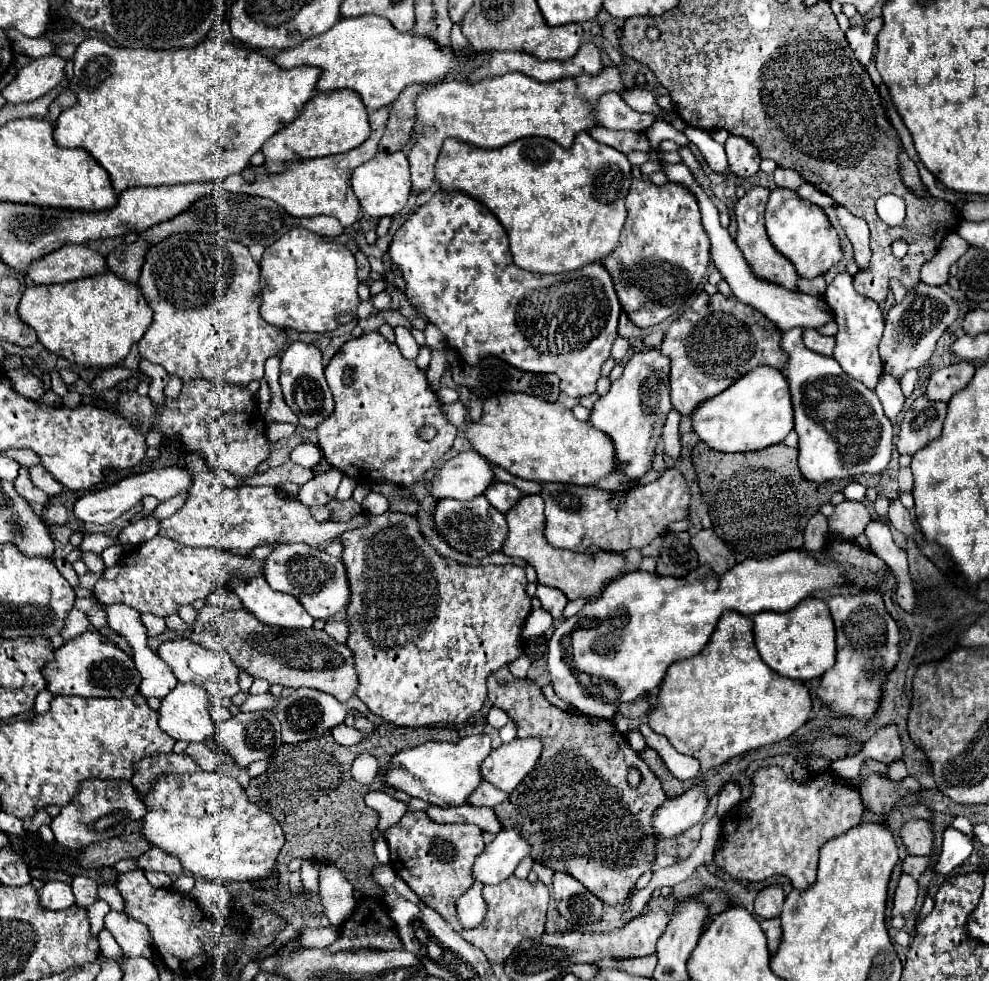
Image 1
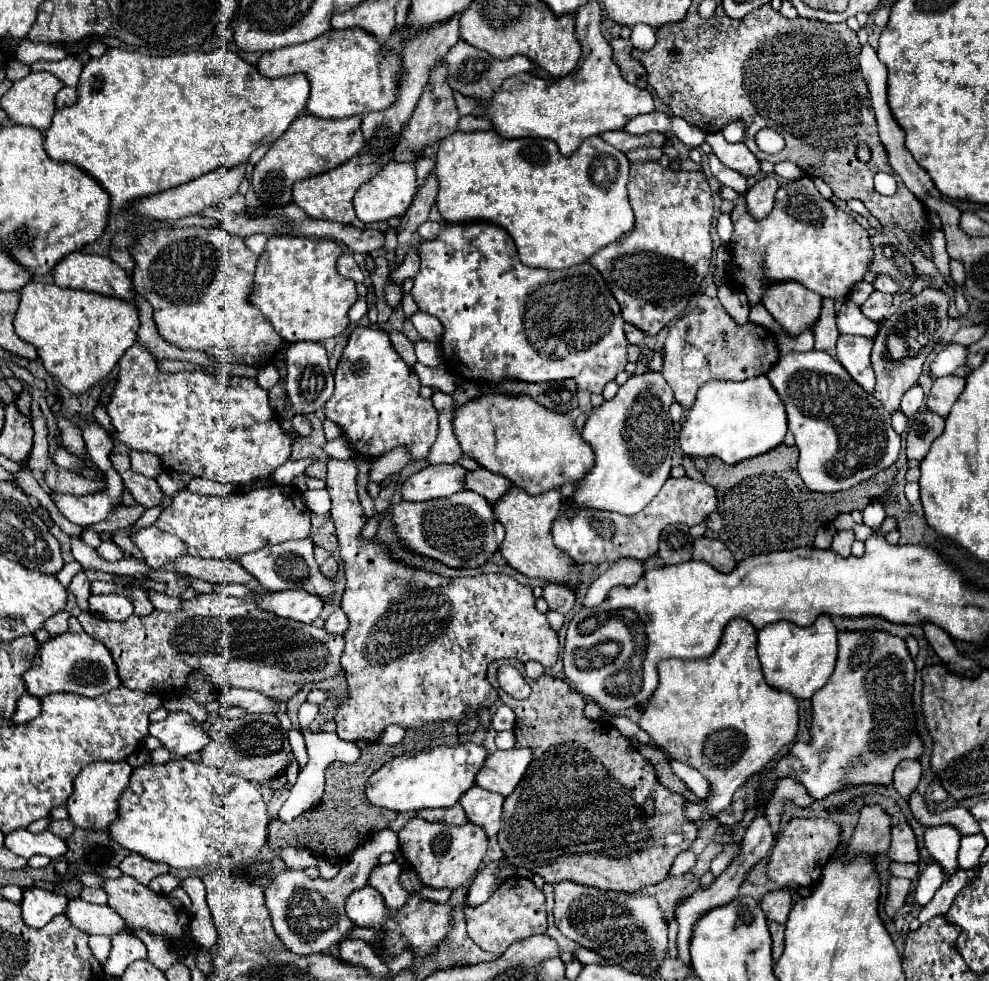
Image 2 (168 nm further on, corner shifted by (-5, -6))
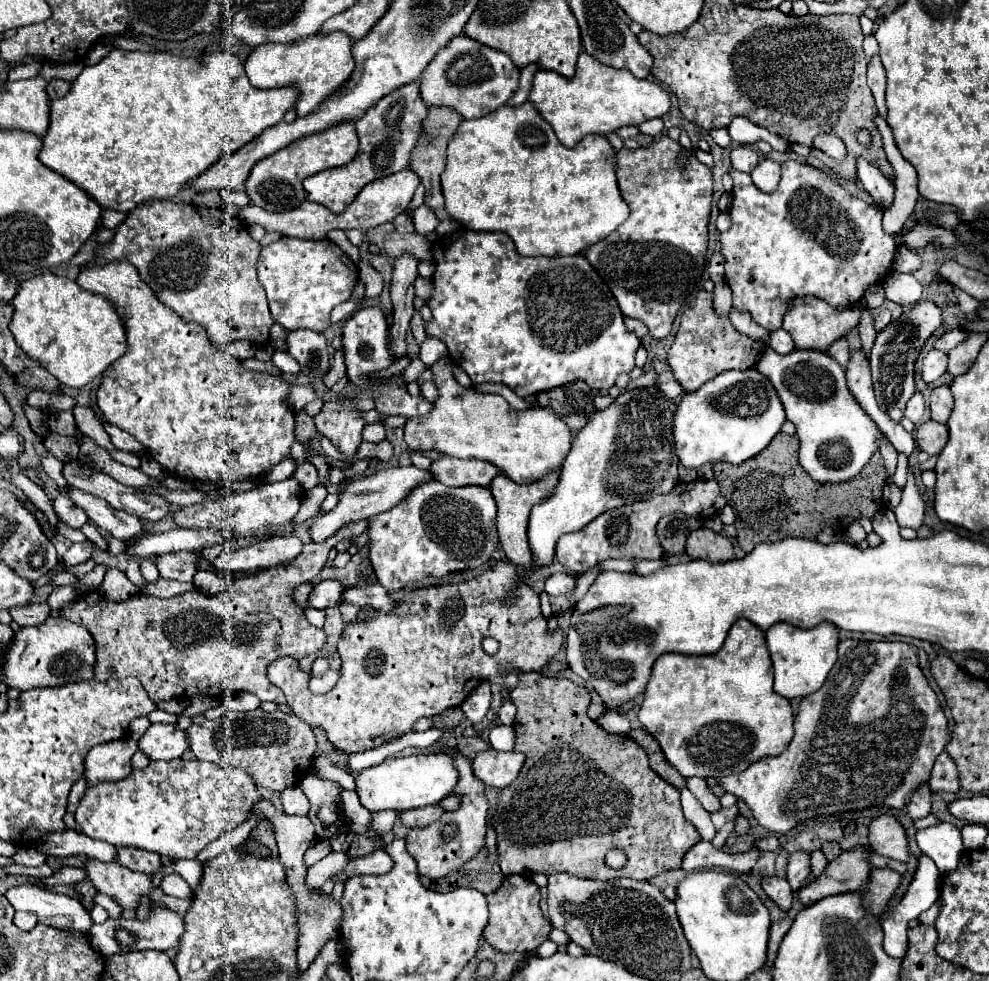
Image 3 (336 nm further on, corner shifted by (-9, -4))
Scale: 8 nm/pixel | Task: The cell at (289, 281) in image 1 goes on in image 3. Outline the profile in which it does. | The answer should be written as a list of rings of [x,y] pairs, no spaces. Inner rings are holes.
[[[282,236],[262,248],[258,258],[258,280],[268,294],[272,318],[286,330],[308,328],[324,332],[330,326],[332,308],[350,298],[352,288],[358,282],[358,266],[330,240]]]

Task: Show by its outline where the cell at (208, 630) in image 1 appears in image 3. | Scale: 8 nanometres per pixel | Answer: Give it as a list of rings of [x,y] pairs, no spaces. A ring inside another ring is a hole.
[[[360,520],[354,524],[344,526],[336,532],[336,536],[328,538],[322,544],[308,542],[300,552],[300,558],[292,562],[292,566],[272,566],[272,570],[258,570],[250,576],[236,578],[228,590],[220,594],[204,594],[200,590],[190,590],[172,598],[154,598],[144,594],[134,594],[120,602],[108,602],[100,592],[86,592],[76,596],[70,604],[66,604],[60,614],[72,622],[82,624],[90,630],[96,642],[96,680],[104,682],[110,678],[124,678],[136,676],[144,690],[148,692],[150,700],[162,702],[172,698],[192,698],[192,696],[212,696],[224,698],[234,692],[250,692],[258,700],[270,700],[276,704],[284,704],[284,694],[276,688],[268,676],[266,668],[280,656],[290,658],[304,658],[308,654],[318,654],[320,648],[326,644],[326,634],[314,628],[306,616],[304,608],[300,608],[294,600],[294,588],[306,582],[312,582],[315,575],[328,560],[330,550],[346,538],[358,538],[362,532],[368,530],[368,522]]]

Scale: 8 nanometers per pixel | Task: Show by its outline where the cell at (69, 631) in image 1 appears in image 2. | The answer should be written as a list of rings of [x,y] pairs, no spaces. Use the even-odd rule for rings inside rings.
[[[66,610],[66,612],[58,612],[58,614],[54,614],[52,618],[48,618],[48,622],[46,622],[46,630],[52,634],[52,636],[60,636],[60,634],[64,634],[64,632],[68,632],[68,618],[70,618],[70,612]]]

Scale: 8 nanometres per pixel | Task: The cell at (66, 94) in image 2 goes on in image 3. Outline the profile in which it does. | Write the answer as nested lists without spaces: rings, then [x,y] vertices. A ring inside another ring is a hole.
[[[52,80],[52,82],[48,82],[48,86],[46,86],[46,94],[48,94],[48,98],[62,98],[64,94],[68,94],[68,90],[70,90],[70,82],[68,80]]]

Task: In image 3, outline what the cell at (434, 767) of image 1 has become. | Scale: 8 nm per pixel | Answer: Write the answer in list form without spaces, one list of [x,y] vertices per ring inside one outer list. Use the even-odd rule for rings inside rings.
[[[418,754],[418,756],[402,756],[388,758],[378,766],[364,768],[356,776],[356,794],[362,806],[370,812],[380,810],[412,810],[430,804],[438,804],[442,798],[452,794],[458,782],[458,772],[452,764],[452,758],[446,754]]]

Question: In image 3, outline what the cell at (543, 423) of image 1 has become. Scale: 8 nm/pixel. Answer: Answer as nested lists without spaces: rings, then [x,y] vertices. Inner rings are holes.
[[[442,358],[430,368],[432,380],[438,388],[438,398],[432,404],[428,418],[408,420],[404,426],[404,440],[410,450],[442,452],[456,458],[480,458],[500,468],[512,482],[538,480],[552,468],[560,468],[564,456],[572,446],[572,432],[548,408],[516,412],[498,394],[484,394],[474,388],[460,386],[452,373],[453,362]]]

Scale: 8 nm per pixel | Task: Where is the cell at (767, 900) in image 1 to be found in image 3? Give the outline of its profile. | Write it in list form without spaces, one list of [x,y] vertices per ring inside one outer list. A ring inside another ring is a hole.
[[[778,876],[764,878],[764,880],[762,880],[762,888],[764,888],[764,892],[768,894],[768,898],[770,898],[772,902],[776,902],[782,910],[790,910],[794,892],[792,892],[792,888],[788,886],[788,880],[786,880],[786,878],[778,878]]]

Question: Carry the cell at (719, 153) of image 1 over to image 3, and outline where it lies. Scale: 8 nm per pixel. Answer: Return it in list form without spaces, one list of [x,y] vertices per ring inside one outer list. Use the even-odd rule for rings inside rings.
[[[786,160],[782,164],[778,190],[772,194],[762,194],[754,186],[750,174],[730,168],[730,176],[734,180],[732,206],[728,212],[732,226],[720,234],[720,254],[726,260],[724,280],[732,288],[732,306],[738,312],[748,312],[752,320],[768,332],[782,326],[788,302],[794,298],[816,296],[830,306],[846,308],[856,304],[870,286],[880,280],[884,282],[886,274],[892,270],[898,244],[894,242],[894,236],[882,228],[884,210],[848,194],[826,170],[808,162]]]

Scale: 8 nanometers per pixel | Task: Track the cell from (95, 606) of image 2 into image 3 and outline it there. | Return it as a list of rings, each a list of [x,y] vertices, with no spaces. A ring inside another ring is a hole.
[[[108,568],[106,574],[104,574],[104,582],[100,586],[100,592],[108,600],[118,602],[120,598],[128,598],[128,596],[138,594],[138,588],[126,578],[124,572],[120,572],[118,568]]]

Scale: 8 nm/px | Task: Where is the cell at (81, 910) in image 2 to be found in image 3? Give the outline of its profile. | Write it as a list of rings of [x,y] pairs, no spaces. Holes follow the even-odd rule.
[[[12,886],[6,894],[14,910],[34,912],[40,924],[58,928],[58,930],[78,930],[88,932],[92,926],[90,912],[74,898],[56,894],[40,886]]]

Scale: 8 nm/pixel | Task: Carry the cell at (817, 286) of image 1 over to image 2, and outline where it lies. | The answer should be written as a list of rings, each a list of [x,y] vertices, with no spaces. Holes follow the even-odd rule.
[[[822,298],[822,310],[820,310],[820,318],[818,324],[812,328],[812,332],[816,334],[816,346],[818,350],[828,352],[830,356],[836,356],[836,340],[840,336],[836,322],[834,322],[834,300],[832,298]]]

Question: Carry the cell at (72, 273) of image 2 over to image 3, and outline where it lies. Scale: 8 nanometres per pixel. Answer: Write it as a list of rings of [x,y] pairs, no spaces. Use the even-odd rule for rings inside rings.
[[[110,262],[110,264],[104,264],[104,266],[94,266],[92,270],[86,268],[86,270],[80,272],[80,276],[78,276],[76,282],[84,290],[94,294],[100,294],[106,300],[110,300],[114,304],[116,312],[120,314],[120,318],[124,322],[124,328],[126,328],[128,350],[112,366],[108,366],[108,370],[104,370],[102,384],[98,388],[98,392],[96,392],[98,406],[100,406],[106,422],[116,424],[120,430],[132,434],[150,452],[150,456],[162,468],[166,468],[168,472],[172,472],[172,474],[176,474],[180,478],[194,480],[194,482],[198,482],[198,480],[200,482],[242,482],[242,480],[248,480],[252,476],[266,474],[272,466],[276,466],[278,462],[282,462],[290,454],[290,446],[296,442],[296,434],[294,434],[294,430],[296,430],[296,418],[294,418],[292,408],[288,406],[288,394],[290,394],[290,388],[292,388],[292,384],[288,380],[284,380],[282,376],[270,376],[270,374],[264,374],[264,372],[244,370],[242,362],[236,356],[228,354],[220,346],[212,346],[212,342],[210,342],[210,338],[208,338],[208,334],[206,334],[206,330],[202,326],[196,326],[196,322],[188,322],[188,320],[180,318],[168,306],[164,306],[156,296],[152,298],[152,290],[140,280],[138,270],[132,264],[128,264],[128,262]]]

